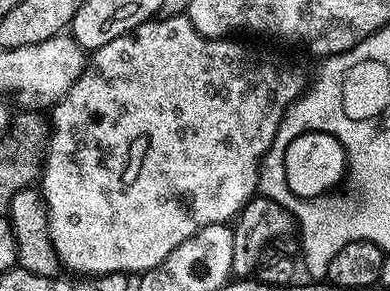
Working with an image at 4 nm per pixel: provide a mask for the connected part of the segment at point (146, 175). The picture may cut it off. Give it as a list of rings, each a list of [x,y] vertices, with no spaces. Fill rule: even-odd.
[[[159,16],[146,21],[130,33],[104,43],[104,47],[93,50],[86,62],[86,68],[72,83],[61,101],[53,106],[52,132],[50,148],[46,154],[46,164],[40,178],[40,192],[46,200],[50,215],[50,242],[58,252],[59,260],[74,275],[107,275],[124,273],[141,275],[147,269],[161,263],[170,252],[174,251],[194,233],[208,227],[237,218],[251,198],[258,193],[258,167],[262,158],[272,147],[276,131],[280,127],[286,108],[304,92],[302,73],[293,69],[286,61],[273,61],[270,57],[257,57],[250,49],[245,49],[238,39],[211,39],[201,37],[189,16]]]

